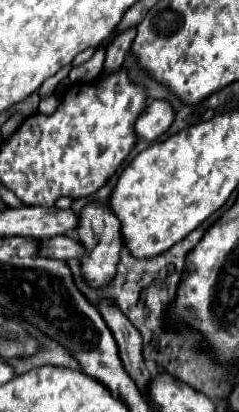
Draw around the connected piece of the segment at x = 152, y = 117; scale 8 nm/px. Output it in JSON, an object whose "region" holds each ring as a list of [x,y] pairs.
{"region":[[[152,100],[136,120],[136,134],[148,142],[162,136],[174,122],[174,108],[166,100]]]}

